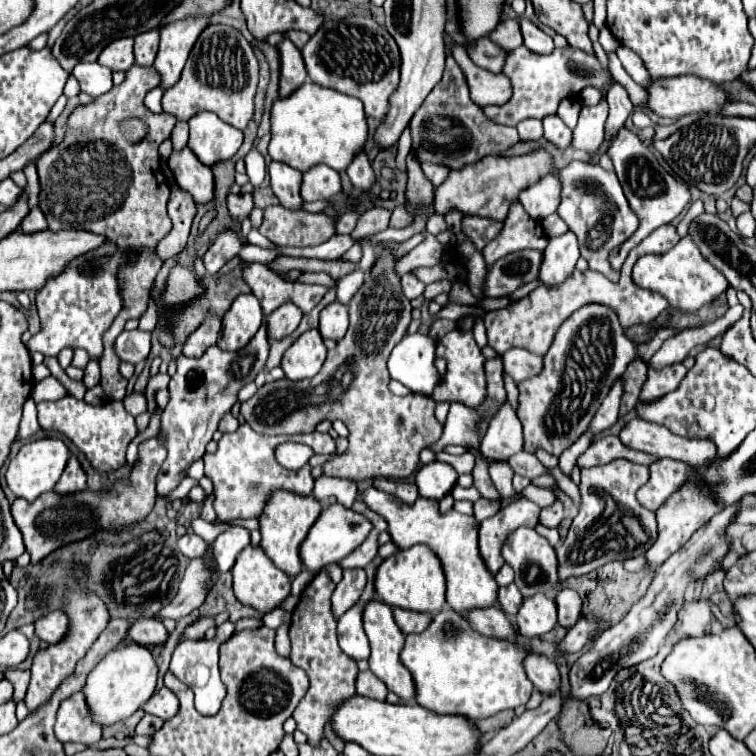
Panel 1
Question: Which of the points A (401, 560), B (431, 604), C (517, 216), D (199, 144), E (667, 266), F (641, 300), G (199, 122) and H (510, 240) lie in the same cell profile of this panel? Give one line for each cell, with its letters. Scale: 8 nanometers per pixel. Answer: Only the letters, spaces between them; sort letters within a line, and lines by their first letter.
A B
C H
D G
E
F

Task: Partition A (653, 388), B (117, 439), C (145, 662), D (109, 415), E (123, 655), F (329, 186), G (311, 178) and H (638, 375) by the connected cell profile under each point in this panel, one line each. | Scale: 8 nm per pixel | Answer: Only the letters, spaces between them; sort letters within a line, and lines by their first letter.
A
B D
C E
F G
H

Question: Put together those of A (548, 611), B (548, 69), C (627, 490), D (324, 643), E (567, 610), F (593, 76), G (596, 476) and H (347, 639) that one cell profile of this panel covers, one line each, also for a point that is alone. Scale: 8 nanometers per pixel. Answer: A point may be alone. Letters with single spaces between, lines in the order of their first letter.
A
B F
C G
D
E
H

